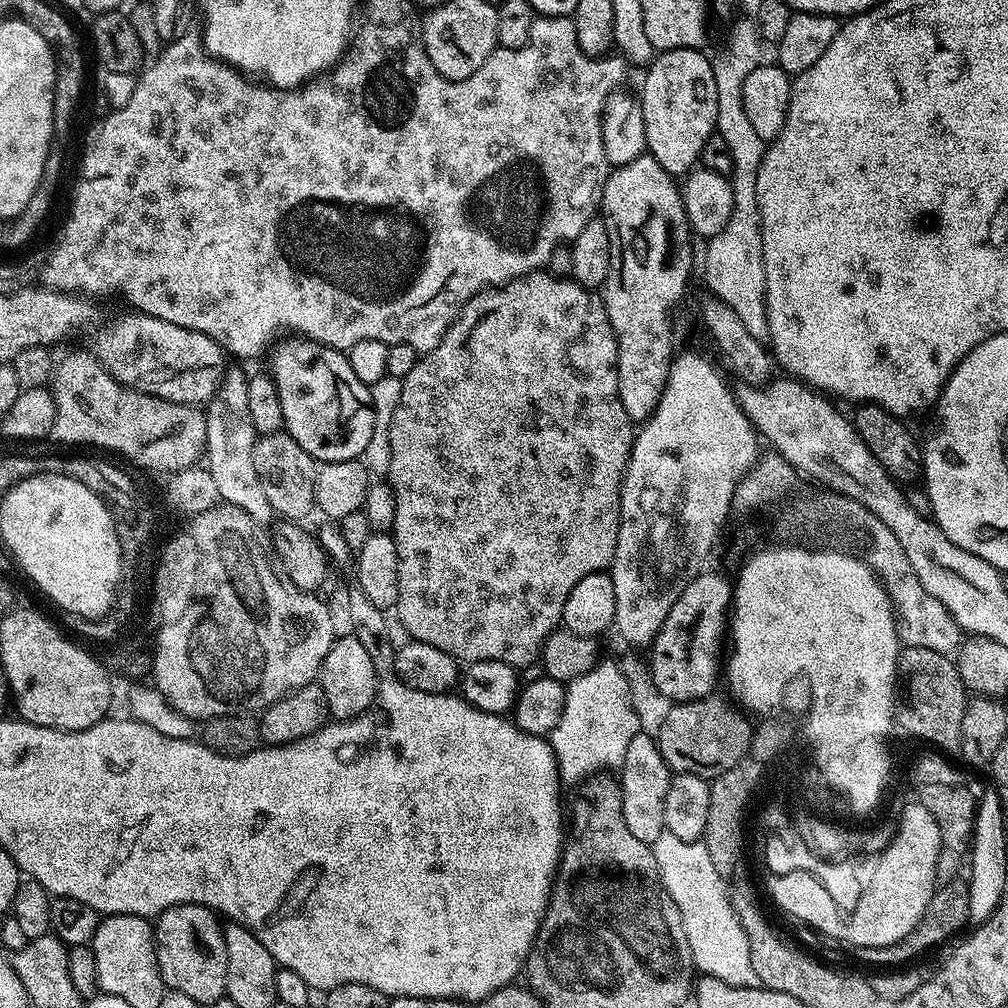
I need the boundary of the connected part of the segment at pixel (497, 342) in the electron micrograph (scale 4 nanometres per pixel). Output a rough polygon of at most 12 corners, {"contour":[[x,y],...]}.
{"contour":[[485,288],[390,418],[394,615],[523,670],[612,567],[603,299]]}

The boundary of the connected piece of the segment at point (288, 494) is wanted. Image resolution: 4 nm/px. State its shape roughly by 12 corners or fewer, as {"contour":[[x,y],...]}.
{"contour":[[291,434],[259,437],[253,458],[281,521],[317,511],[318,461]]}

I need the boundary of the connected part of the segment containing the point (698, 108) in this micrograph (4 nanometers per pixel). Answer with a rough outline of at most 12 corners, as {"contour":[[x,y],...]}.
{"contour":[[699,48],[661,52],[638,92],[647,155],[674,178],[717,131]]}

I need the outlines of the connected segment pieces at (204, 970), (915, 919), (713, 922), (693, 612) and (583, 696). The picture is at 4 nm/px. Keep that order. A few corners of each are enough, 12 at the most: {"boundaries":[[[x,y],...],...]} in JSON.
{"boundaries":[[[201,904],[155,917],[165,989],[225,999],[221,917]],[[906,805],[847,917],[849,945],[888,947],[938,887],[942,834]],[[664,831],[660,881],[693,965],[761,987],[725,877],[703,839]],[[695,576],[646,652],[668,702],[713,695],[733,585]],[[623,670],[567,681],[550,737],[561,781],[619,769],[642,731]]]}

